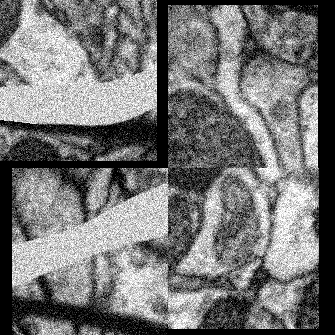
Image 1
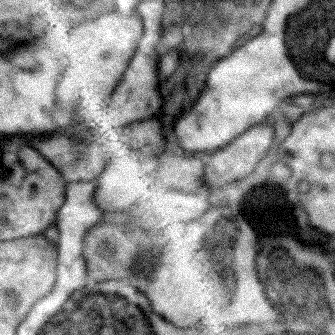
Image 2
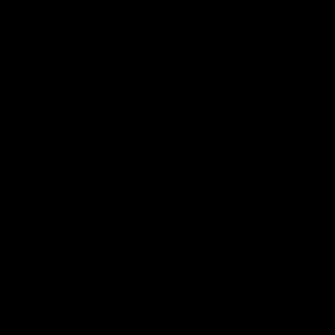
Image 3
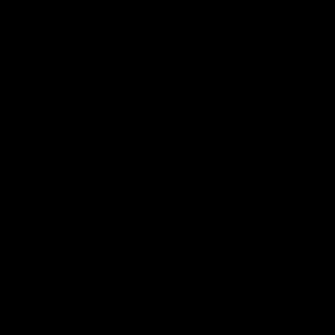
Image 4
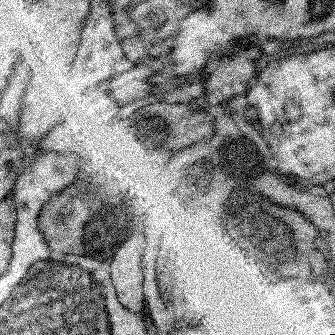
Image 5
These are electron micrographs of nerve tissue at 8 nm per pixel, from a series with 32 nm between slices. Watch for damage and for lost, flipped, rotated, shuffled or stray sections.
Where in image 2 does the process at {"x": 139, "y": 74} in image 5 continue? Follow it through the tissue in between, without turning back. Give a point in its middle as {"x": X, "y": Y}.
{"x": 147, "y": 135}

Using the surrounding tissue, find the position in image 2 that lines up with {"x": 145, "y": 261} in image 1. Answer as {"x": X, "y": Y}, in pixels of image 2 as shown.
{"x": 26, "y": 67}

